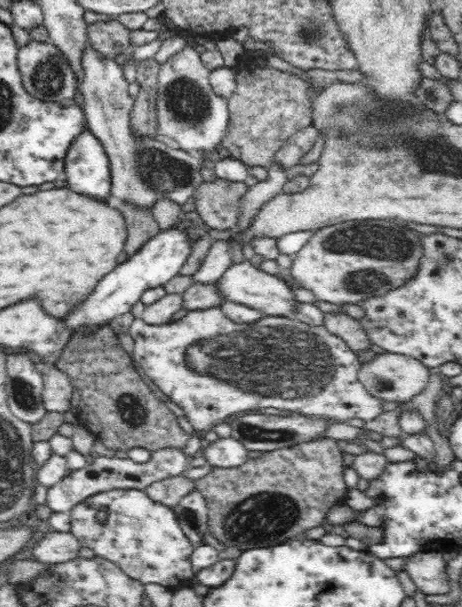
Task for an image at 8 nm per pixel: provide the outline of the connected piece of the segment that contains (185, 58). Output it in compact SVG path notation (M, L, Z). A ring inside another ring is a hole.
M196 39L187 41L183 51L172 55L166 63L159 68L157 77L157 99L155 109L158 119L158 137L167 140L175 147L184 151L212 151L216 145L221 143L227 133L227 127L230 122L230 113L227 100L214 94L211 84L209 83L209 74L211 73L201 61L200 53L196 51L198 42Z

